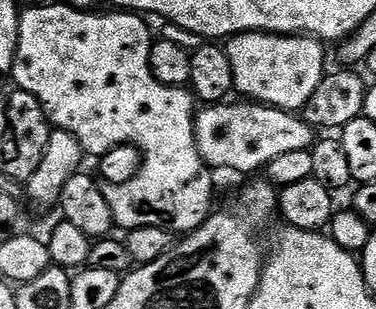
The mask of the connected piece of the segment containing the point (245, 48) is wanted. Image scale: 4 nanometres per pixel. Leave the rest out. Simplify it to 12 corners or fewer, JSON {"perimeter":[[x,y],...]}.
{"perimeter":[[289,33],[226,42],[234,92],[275,111],[306,110],[325,45]]}

